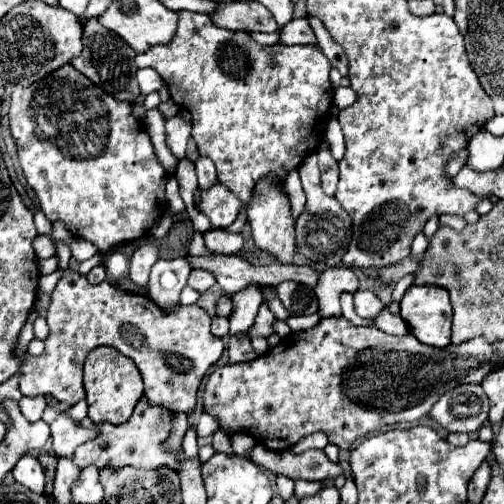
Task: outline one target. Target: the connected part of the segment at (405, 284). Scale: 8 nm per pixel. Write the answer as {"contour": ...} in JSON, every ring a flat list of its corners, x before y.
{"contour":[[409,274,405,277,403,277,395,286,393,294,392,294,392,301,400,302,403,295,405,294,405,291,411,287,411,285,414,285,414,274]]}

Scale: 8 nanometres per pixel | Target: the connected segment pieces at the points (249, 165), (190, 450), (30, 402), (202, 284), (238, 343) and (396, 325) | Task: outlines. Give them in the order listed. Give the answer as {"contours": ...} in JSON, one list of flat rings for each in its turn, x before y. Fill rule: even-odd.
{"contours":[[[179,11,179,25,167,45,155,45,137,55,137,67,153,67,167,83,171,99,193,117,193,139,203,157,215,163,219,183,249,203,255,185,275,175,285,181,287,173,319,147,333,107,333,85,329,79,331,63,319,47,307,45,259,45,243,31,217,27,209,15]],[[189,423,189,429,185,433,185,439,183,439,183,451,189,455,189,457,197,457,197,433,195,433,195,427,193,423]],[[23,397,21,401,19,401,19,407,21,407,21,413,29,419,29,421,37,421,37,419,41,419,41,415,43,415,43,411,45,411,45,407,47,407,47,401,45,401,45,397,35,397,35,399,31,399,31,397]],[[191,271,189,275,189,287,195,289,197,293,205,293,215,285,215,277,209,271]],[[249,337,243,339,229,339,227,341,227,349,229,349,229,363,243,363,243,361,253,361,259,355,253,351]],[[387,309,375,319,375,325,385,331,385,333,393,333,393,335,407,335,409,327,407,323,399,317,399,315,391,315]]]}

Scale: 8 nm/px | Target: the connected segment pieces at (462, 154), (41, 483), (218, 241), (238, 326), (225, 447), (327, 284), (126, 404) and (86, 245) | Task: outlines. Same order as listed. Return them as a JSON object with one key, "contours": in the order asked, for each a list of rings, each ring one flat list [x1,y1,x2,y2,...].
{"contours":[[[461,149,457,155,453,155,453,157,449,159,449,163,445,165,443,175,445,175,445,177,455,177,455,175,467,165,467,161,469,161,469,151,467,151,467,149]],[[25,454,13,469,13,477,17,479,19,485,23,485,25,489,33,491,33,493,43,493,45,487,45,473,43,467,37,458]],[[211,229,203,237,211,253,237,253,243,247,241,233,231,233,227,229]],[[247,287,239,293,235,293,235,297,231,297,233,301,233,311,229,315,229,335,247,335,255,323,257,311,263,303,261,297,261,289,259,287]],[[217,431,215,435,213,435,213,449,217,451,217,453,225,453,225,455,233,455,233,449,231,449,231,439,229,439,229,435,223,435,223,431]],[[331,267,325,269,319,275,319,283,313,289,317,299,319,299,319,315,321,317,339,317,341,313,341,305,339,305,339,297,341,293,349,291,355,293,359,287,357,275,353,273,353,269,349,267]],[[97,347,93,349,85,359,85,375,83,375,85,391,87,391,87,403,89,403,89,417,95,425,99,423,125,423,139,397,143,395,143,381,137,365,121,355,115,347]],[[73,239,73,243,71,243,71,253,73,253,73,257,81,263,81,261,85,261,85,259,91,259,93,255,97,255,99,253,99,249,91,243,91,241,87,241,87,239]]]}

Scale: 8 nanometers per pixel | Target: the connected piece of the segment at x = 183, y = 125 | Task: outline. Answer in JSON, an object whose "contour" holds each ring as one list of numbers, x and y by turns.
{"contour":[[175,115,175,117,167,119,165,135,167,135,167,145,169,145,171,153,177,159,183,159,185,151,187,151,187,141,191,137,191,121,183,119,181,115]]}

